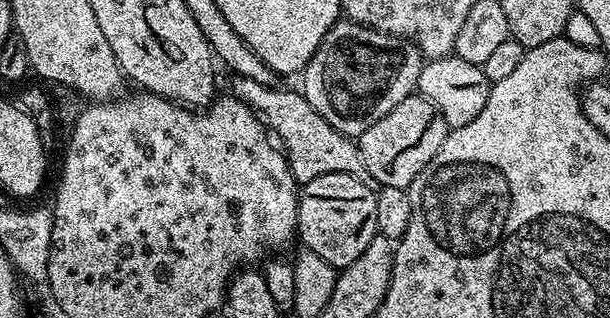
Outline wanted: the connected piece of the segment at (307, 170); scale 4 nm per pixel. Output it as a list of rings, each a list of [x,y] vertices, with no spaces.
[[[237,77],[234,82],[232,96],[247,103],[260,114],[275,137],[277,132],[276,140],[289,158],[289,169],[297,182],[304,183],[328,173],[346,173],[364,182],[370,180],[363,163],[360,144],[354,138],[335,131],[335,127],[331,127],[331,123],[327,123],[327,119],[323,119],[323,115],[319,115],[315,107],[311,107],[311,103],[307,103],[304,92],[288,93],[285,89],[260,85],[255,83],[255,79],[246,77]]]

